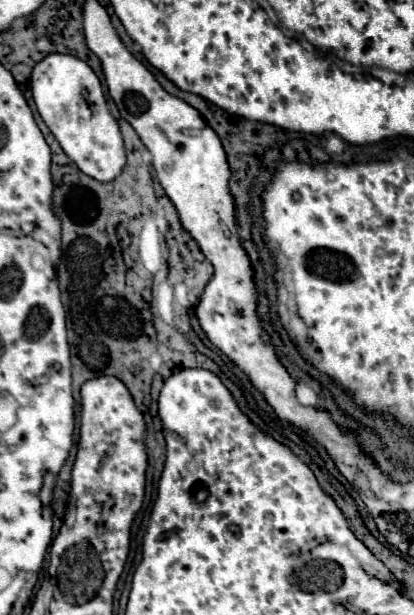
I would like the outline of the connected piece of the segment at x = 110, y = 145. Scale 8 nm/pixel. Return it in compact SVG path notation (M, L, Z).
M49 54L33 68L31 90L37 112L77 168L99 182L117 178L126 164L126 151L119 124L107 110L97 74L75 56Z

